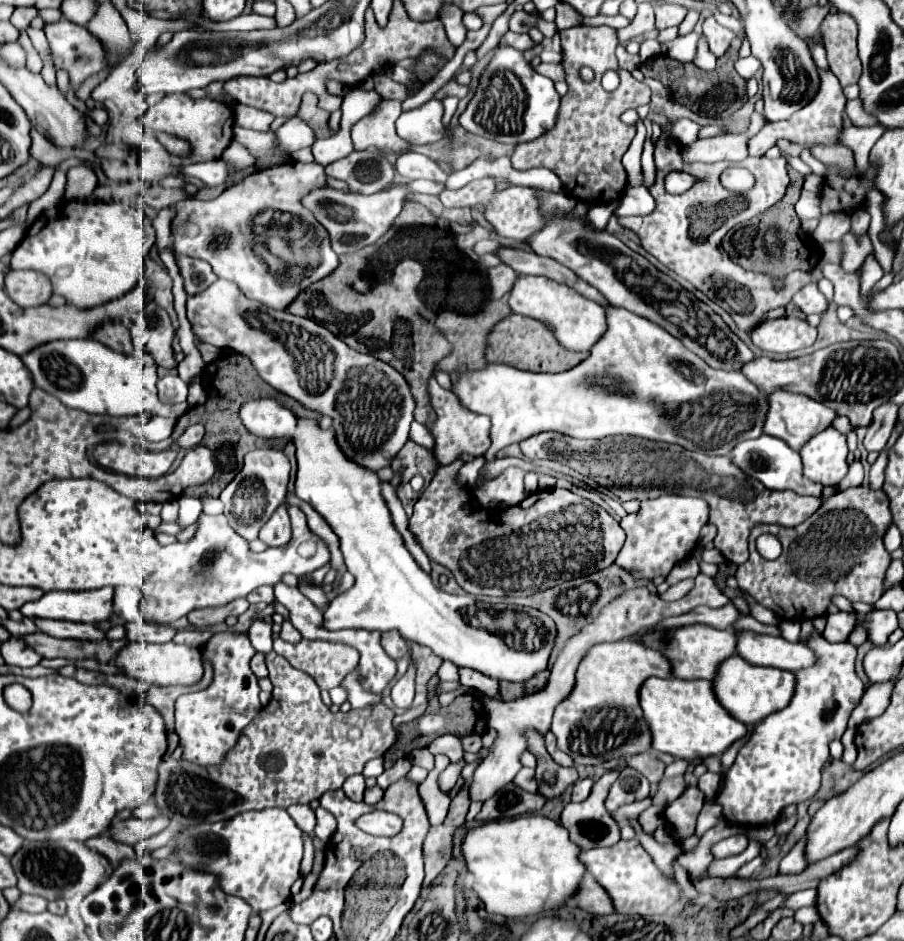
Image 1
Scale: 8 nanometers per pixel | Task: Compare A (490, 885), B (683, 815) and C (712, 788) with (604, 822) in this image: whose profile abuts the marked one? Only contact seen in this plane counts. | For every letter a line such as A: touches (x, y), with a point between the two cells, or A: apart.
A: touches (569, 835)
B: apart
C: apart

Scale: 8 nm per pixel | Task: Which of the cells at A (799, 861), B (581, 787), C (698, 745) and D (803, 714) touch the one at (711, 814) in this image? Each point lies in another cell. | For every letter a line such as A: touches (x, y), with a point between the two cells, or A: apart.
A: apart
B: apart
C: apart
D: touches (721, 807)

